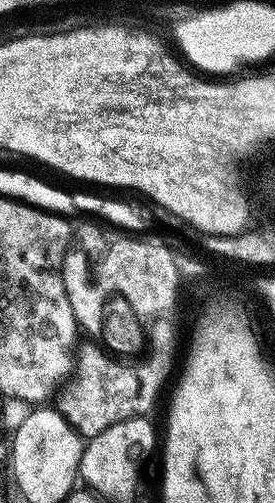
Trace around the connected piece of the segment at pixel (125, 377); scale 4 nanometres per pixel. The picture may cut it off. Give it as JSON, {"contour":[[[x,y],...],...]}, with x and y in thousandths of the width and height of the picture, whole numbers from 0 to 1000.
{"contour":[[[353,684],[302,690],[284,704],[276,698],[273,726],[204,785],[200,813],[298,873],[331,873],[375,859],[375,851],[404,851],[404,843],[498,831],[516,821],[516,803],[495,795],[505,787],[498,730],[451,724],[451,718],[429,716]]]}

